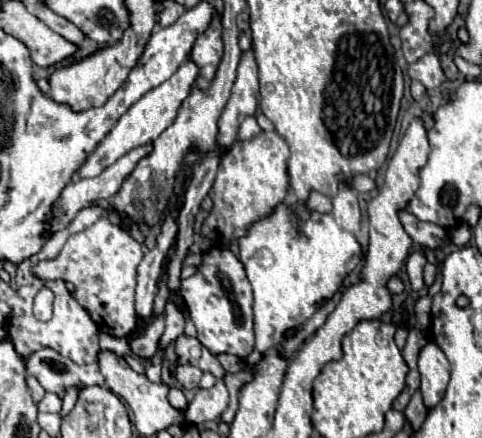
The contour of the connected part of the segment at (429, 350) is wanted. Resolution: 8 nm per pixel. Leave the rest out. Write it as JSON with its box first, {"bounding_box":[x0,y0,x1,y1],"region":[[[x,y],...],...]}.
{"bounding_box":[419,342,449,408],"region":[[[429,342],[419,352],[419,372],[421,372],[421,392],[427,408],[441,402],[449,384],[449,360],[435,342]]]}

